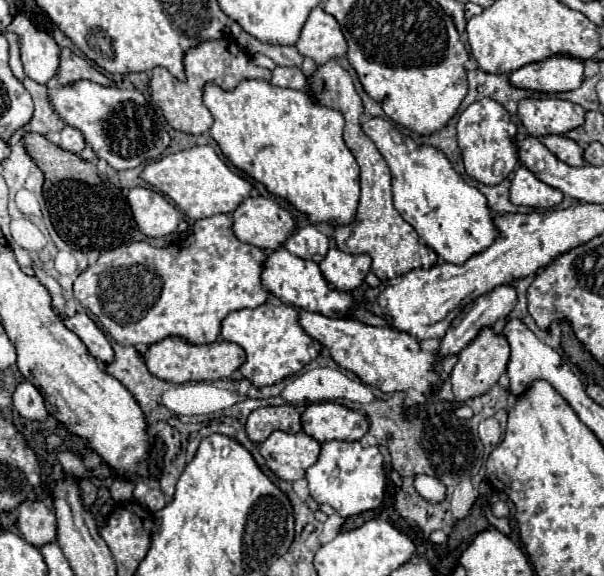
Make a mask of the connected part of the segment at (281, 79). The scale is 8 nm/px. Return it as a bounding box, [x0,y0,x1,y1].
[270,67,306,91]

